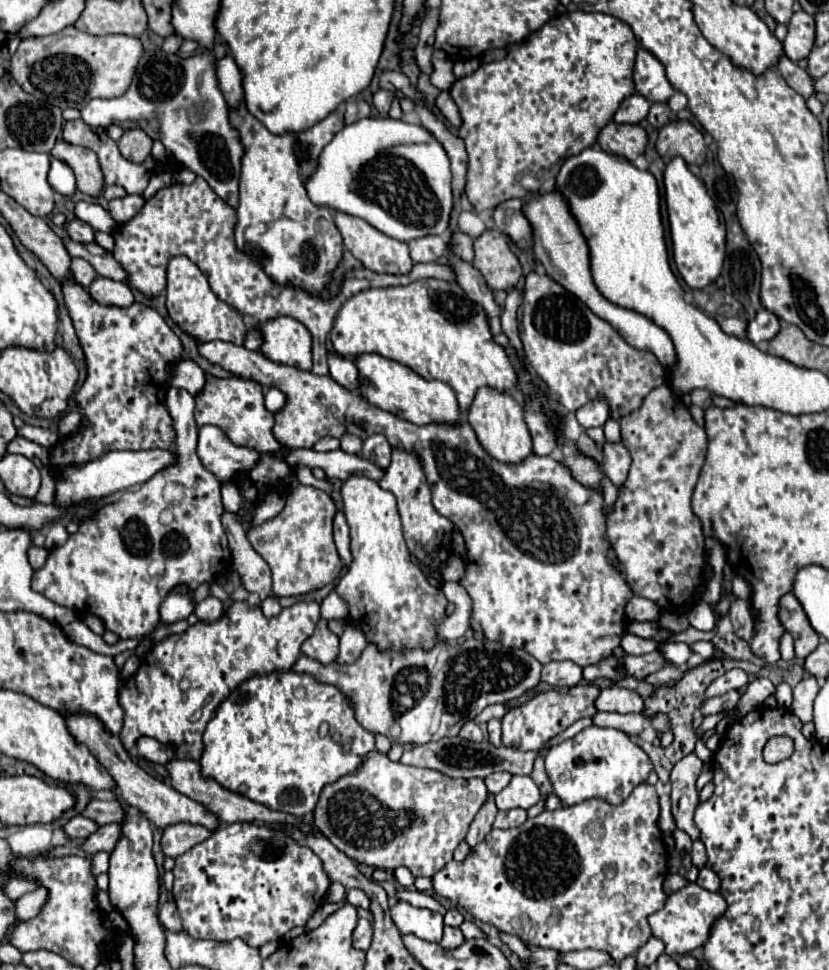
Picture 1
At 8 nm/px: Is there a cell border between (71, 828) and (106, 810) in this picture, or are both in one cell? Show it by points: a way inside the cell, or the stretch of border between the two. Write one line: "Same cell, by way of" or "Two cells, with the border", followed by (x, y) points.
Two cells, with the border (82, 815), (84, 817), (87, 817), (87, 820), (95, 821), (95, 824), (98, 824), (99, 826)

